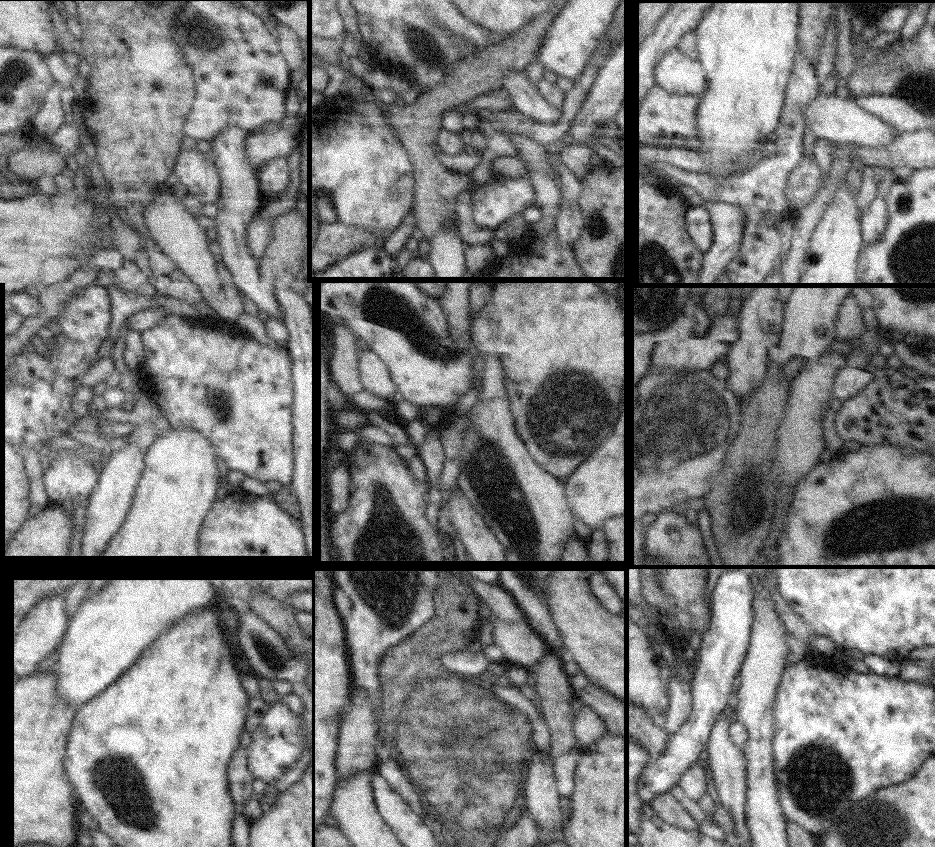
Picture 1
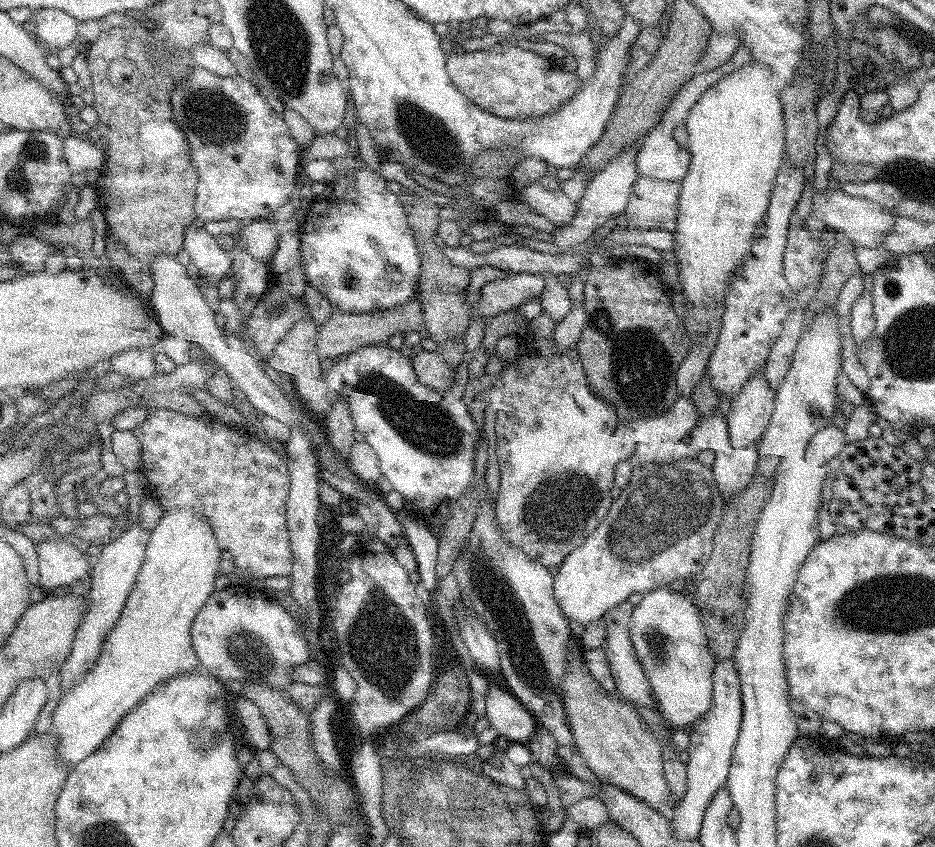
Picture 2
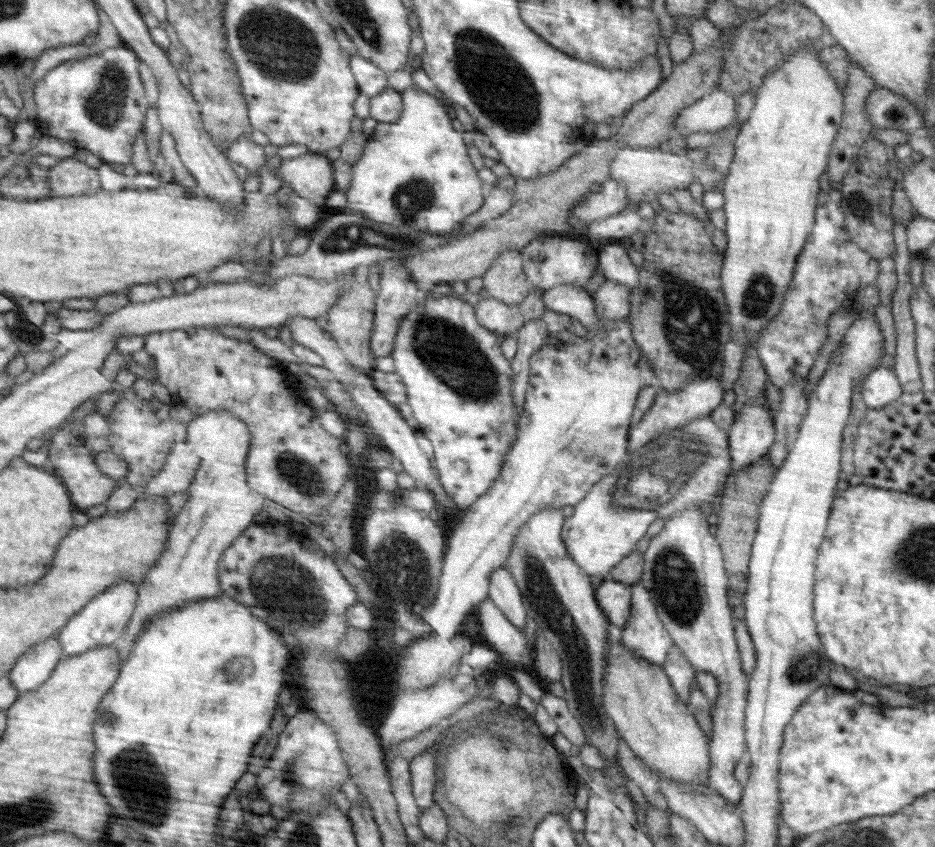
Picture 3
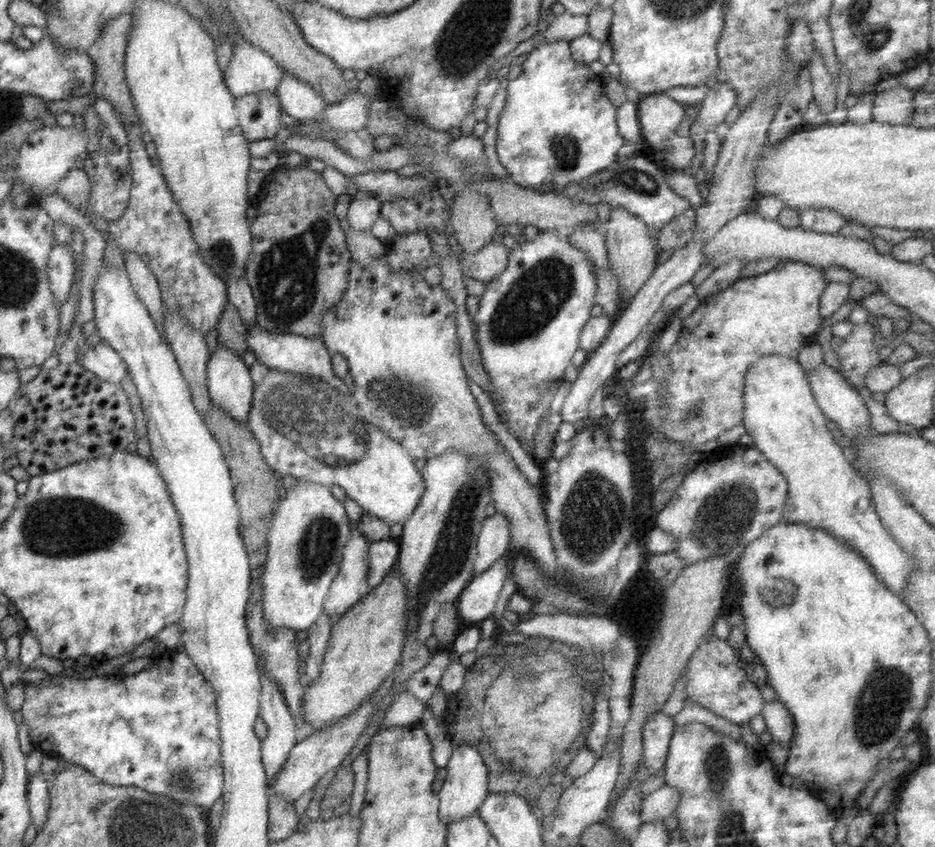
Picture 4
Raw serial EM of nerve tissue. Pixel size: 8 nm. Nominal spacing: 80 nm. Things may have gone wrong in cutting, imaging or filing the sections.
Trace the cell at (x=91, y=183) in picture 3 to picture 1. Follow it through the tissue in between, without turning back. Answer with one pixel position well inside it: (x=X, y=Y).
(x=33, y=165)

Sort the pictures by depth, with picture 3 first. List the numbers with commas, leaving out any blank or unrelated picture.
3, 4, 2, 1

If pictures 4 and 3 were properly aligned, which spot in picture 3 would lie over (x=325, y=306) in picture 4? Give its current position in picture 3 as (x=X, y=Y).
(x=656, y=347)

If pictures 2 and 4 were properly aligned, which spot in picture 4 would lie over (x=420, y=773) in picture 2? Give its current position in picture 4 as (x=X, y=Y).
(x=569, y=650)

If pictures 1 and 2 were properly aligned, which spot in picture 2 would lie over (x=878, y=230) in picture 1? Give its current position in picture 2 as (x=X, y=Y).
(x=867, y=313)

